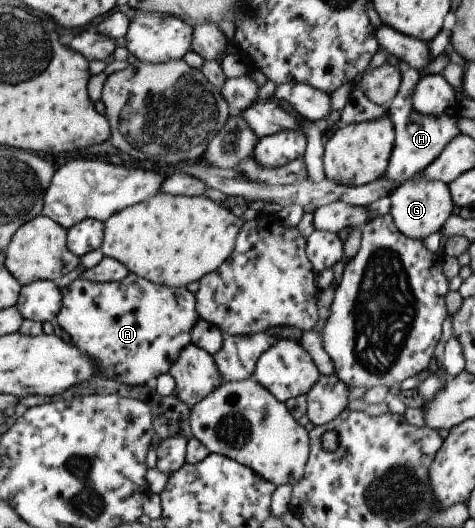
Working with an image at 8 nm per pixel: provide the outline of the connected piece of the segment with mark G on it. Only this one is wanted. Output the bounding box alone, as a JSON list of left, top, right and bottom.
[388,178,453,241]

